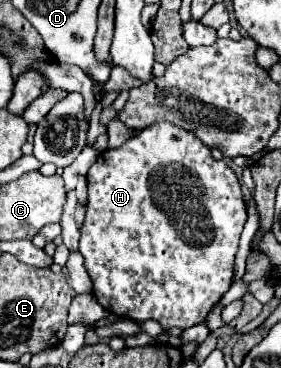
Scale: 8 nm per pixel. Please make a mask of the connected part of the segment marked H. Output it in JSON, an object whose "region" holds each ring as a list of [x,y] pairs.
{"region":[[[157,122],[123,146],[101,152],[87,172],[87,182],[89,200],[79,252],[85,258],[99,304],[121,318],[153,318],[163,328],[185,330],[201,324],[233,284],[233,260],[247,222],[247,208],[235,172],[223,160],[215,160],[193,132]]]}

